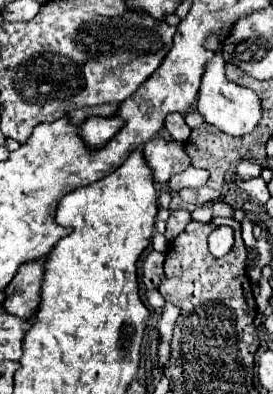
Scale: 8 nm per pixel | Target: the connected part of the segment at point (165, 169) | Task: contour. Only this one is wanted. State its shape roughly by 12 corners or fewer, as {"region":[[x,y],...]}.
{"region":[[150,141],[144,159],[156,183],[190,167],[178,141]]}

